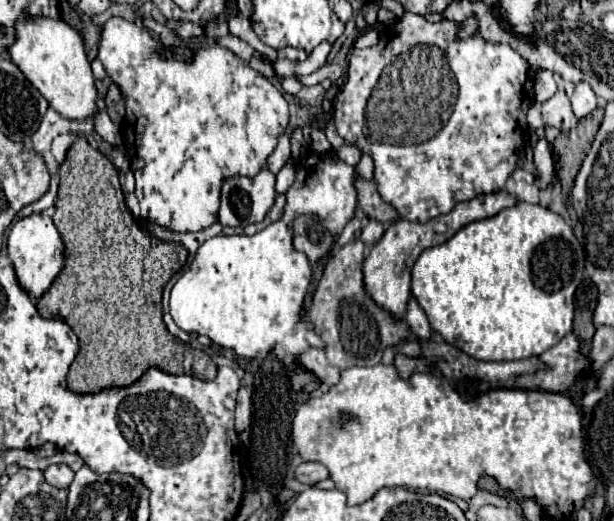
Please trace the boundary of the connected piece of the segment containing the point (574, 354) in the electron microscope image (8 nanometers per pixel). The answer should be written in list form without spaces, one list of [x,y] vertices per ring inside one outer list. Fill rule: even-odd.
[[[574,332],[564,336],[554,348],[538,356],[542,368],[534,374],[522,374],[516,378],[516,388],[568,392],[580,380],[582,370],[590,370],[590,360],[580,352],[580,342]]]

